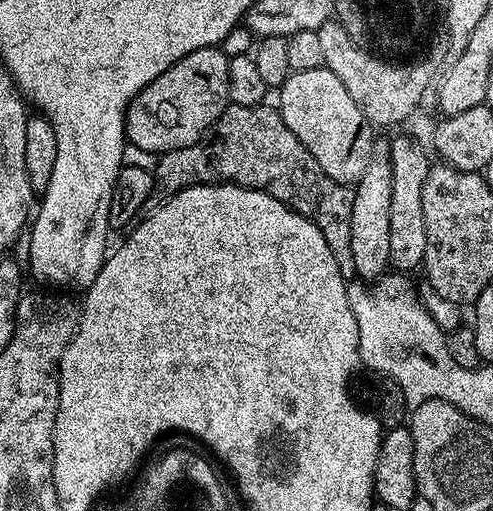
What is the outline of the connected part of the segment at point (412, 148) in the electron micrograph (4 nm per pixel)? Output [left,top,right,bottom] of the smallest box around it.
[389,135,432,273]

